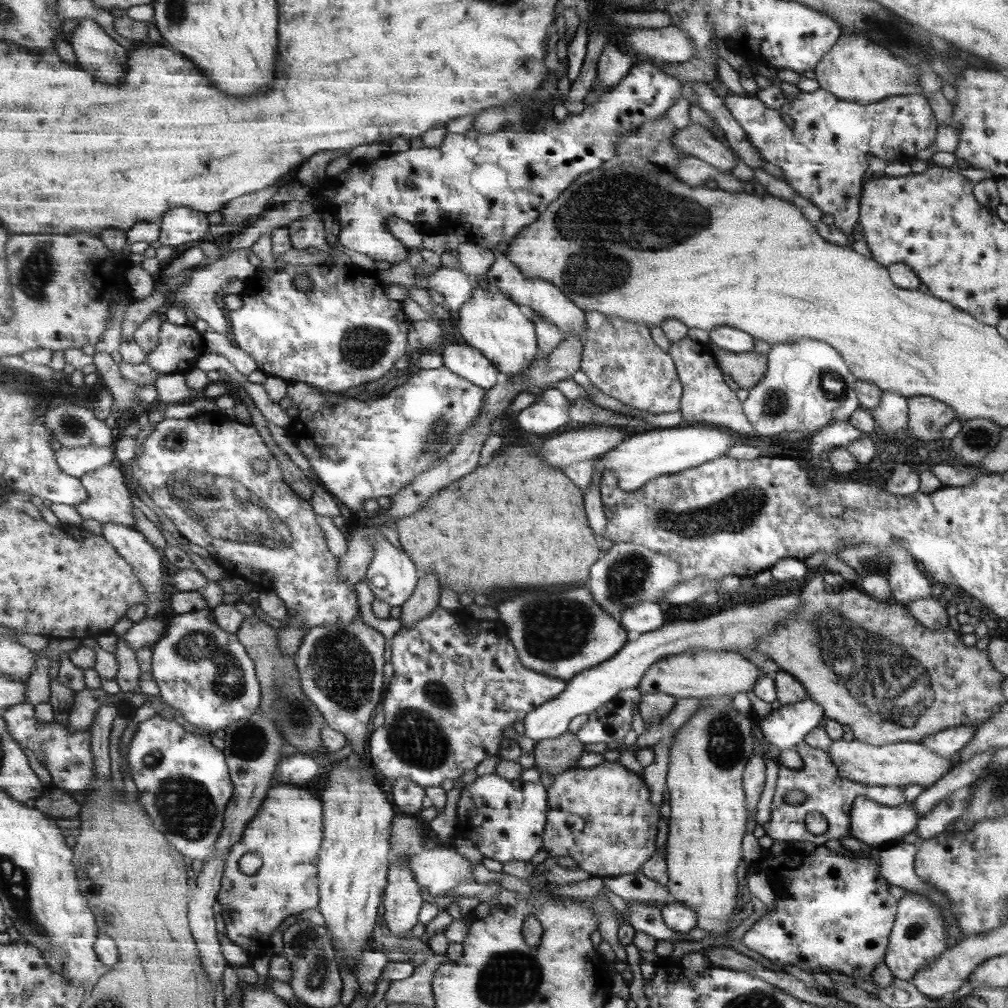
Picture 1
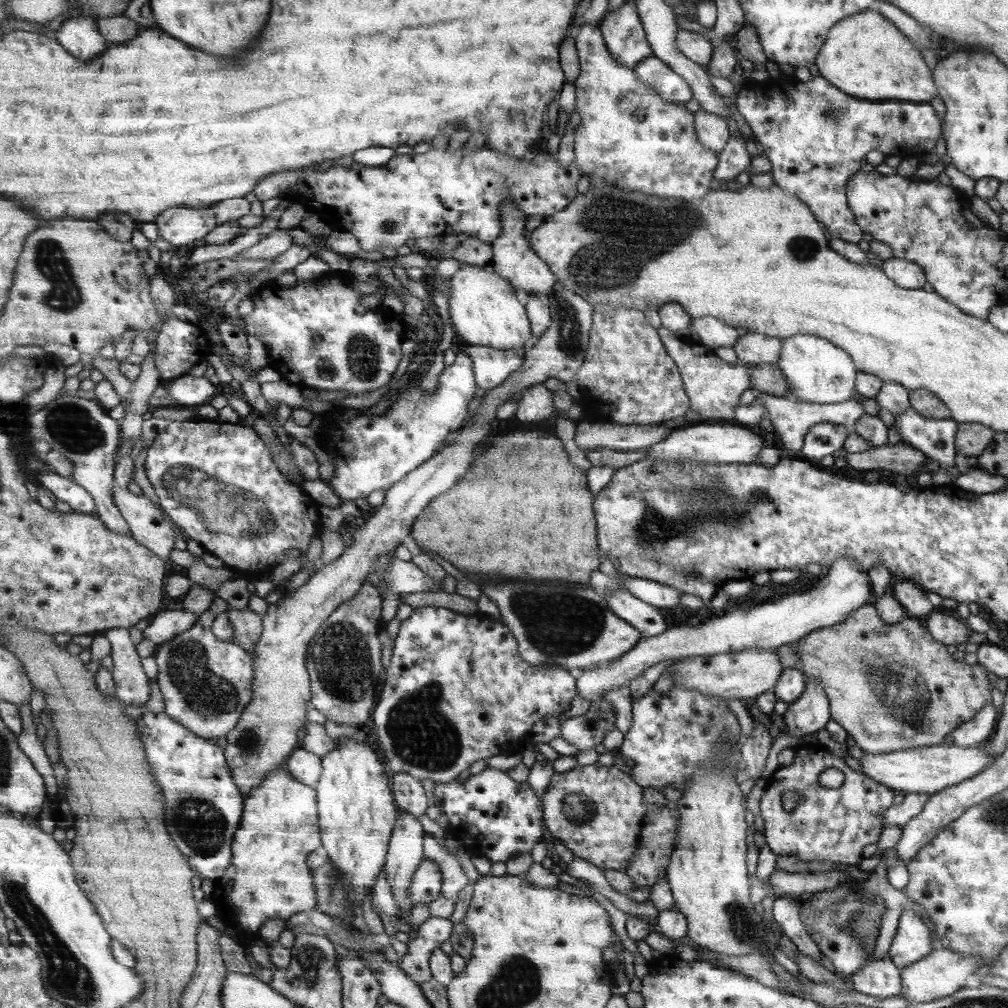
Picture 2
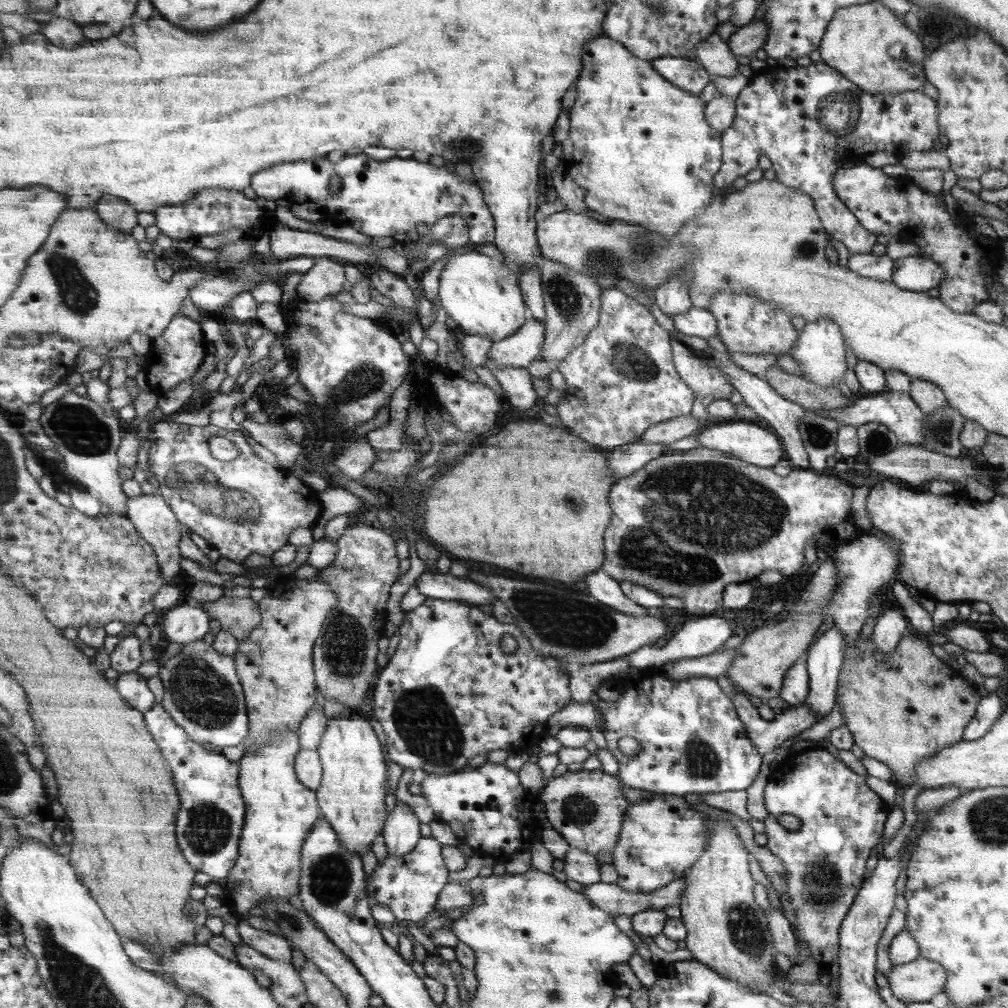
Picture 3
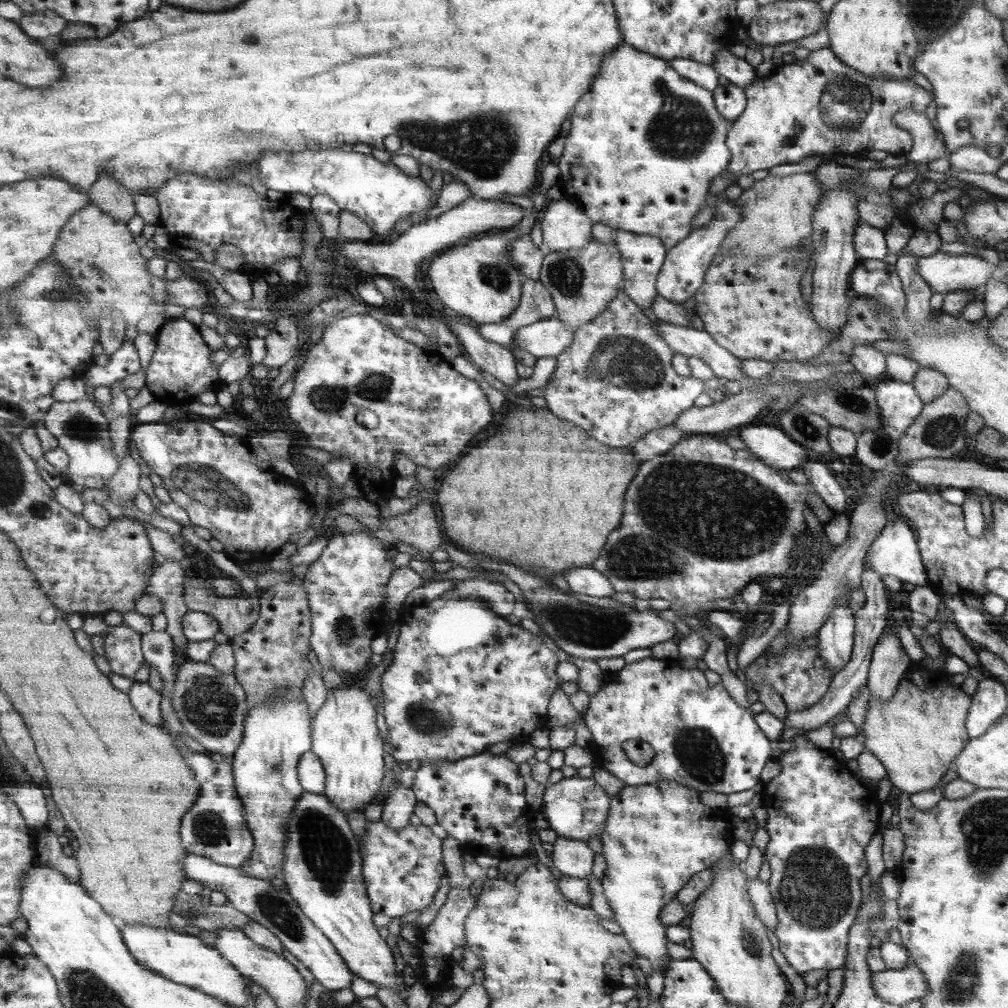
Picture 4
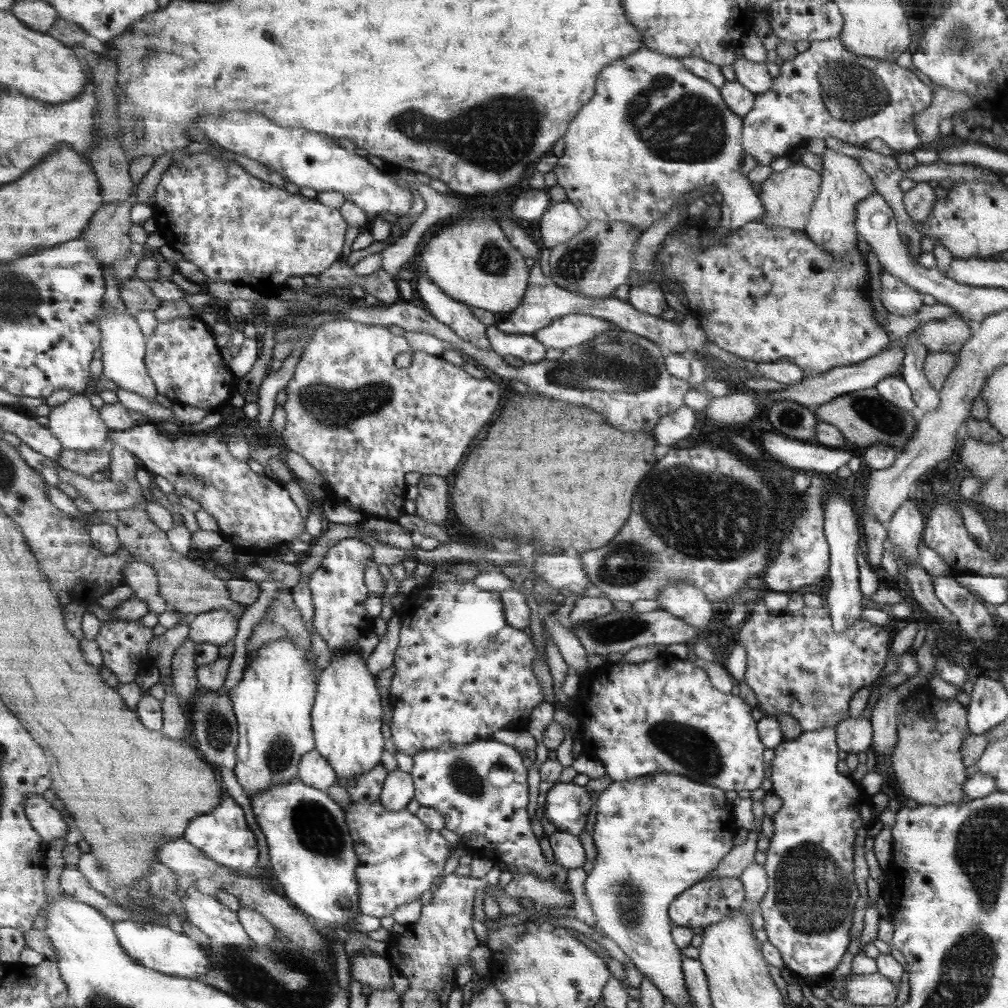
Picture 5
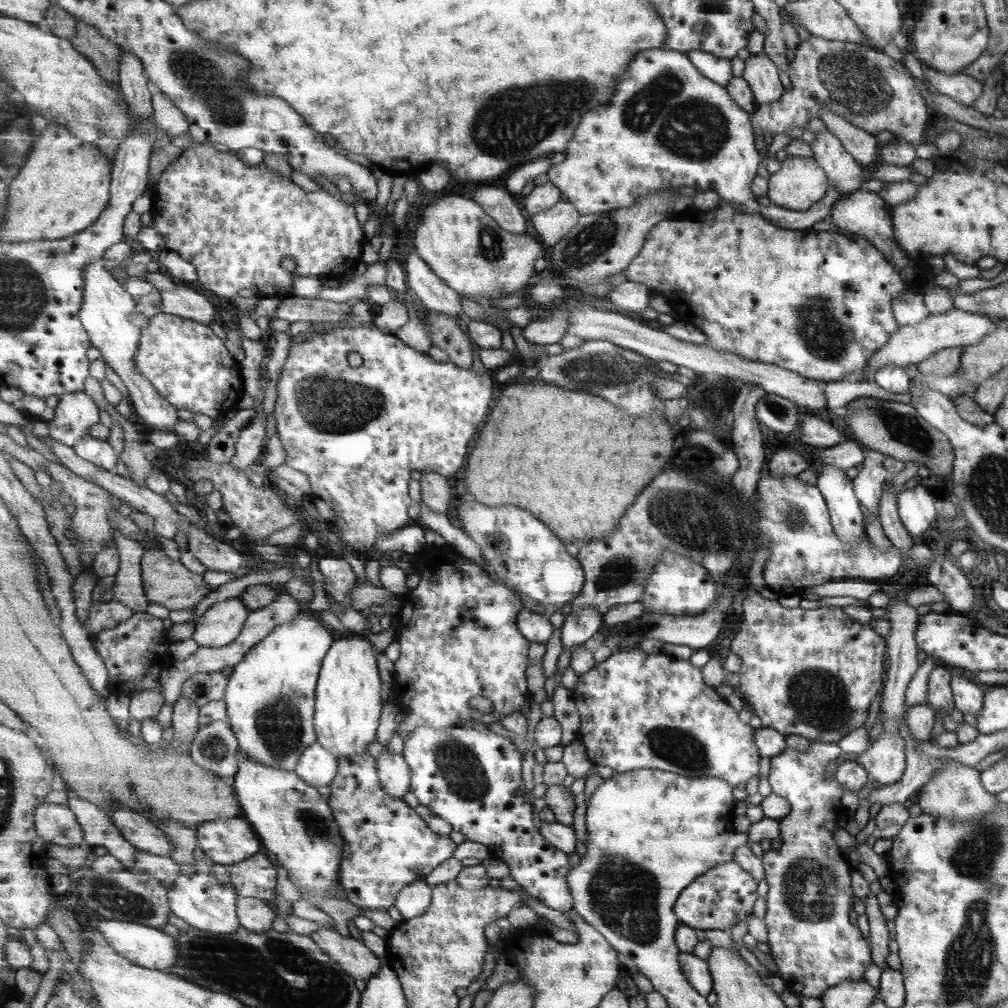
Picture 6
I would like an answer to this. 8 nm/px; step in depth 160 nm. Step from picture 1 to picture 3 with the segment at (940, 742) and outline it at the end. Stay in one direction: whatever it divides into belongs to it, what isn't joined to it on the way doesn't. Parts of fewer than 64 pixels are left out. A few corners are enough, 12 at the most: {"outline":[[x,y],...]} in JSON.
{"outline":[[983,692],[962,740],[981,738],[1001,713],[1001,699]]}

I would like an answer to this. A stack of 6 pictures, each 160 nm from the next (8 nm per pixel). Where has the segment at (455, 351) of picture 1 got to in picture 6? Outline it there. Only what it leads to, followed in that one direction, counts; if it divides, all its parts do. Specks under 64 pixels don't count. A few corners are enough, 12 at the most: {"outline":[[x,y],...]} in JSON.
{"outline":[[581,303],[567,334],[608,340],[705,382],[756,384],[796,407],[827,408],[819,380],[717,352],[638,317]]}

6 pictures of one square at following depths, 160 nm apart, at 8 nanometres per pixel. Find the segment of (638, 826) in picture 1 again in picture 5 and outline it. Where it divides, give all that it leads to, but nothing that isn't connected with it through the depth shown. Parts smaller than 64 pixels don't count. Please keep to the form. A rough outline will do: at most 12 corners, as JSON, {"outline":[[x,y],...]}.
{"outline":[[556,783],[545,817],[558,831],[585,833],[593,798],[587,786]]}

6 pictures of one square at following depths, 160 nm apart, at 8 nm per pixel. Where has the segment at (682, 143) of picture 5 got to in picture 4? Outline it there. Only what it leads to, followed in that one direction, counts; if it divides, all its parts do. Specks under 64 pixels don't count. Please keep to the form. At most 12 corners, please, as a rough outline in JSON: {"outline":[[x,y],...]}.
{"outline":[[625,42],[570,117],[558,186],[656,236],[697,293],[738,206],[712,92]]}

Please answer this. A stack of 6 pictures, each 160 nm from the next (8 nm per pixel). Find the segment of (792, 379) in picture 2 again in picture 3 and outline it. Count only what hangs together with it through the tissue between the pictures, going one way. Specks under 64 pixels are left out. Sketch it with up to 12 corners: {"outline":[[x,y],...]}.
{"outline":[[805,324],[787,352],[801,376],[837,387],[847,370],[841,329]]}

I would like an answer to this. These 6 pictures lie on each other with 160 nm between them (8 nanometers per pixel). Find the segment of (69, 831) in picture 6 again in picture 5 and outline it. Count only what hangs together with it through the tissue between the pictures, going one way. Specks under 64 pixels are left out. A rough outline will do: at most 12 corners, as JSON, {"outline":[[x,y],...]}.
{"outline":[[42,795],[27,798],[26,814],[46,844],[65,838],[61,812]]}

